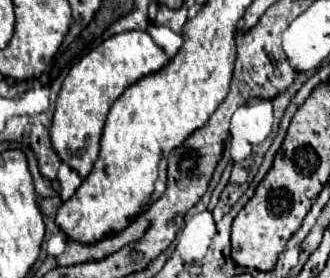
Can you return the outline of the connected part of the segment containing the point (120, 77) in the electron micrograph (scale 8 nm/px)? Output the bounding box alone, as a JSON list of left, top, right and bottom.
[50,31,168,179]

